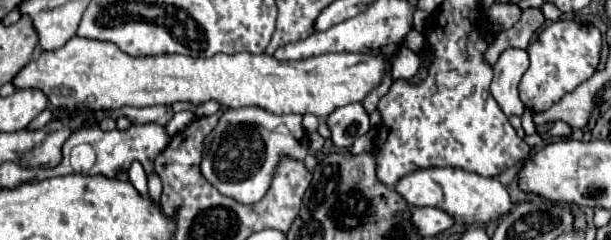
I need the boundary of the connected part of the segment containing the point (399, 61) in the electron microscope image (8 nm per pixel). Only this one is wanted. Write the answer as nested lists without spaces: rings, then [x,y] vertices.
[[[405,45],[391,57],[391,63],[393,63],[393,67],[391,67],[391,77],[395,79],[395,81],[399,81],[399,79],[411,79],[415,73],[417,73],[417,69],[419,69],[419,55],[417,53],[413,53],[411,49],[407,49]]]

